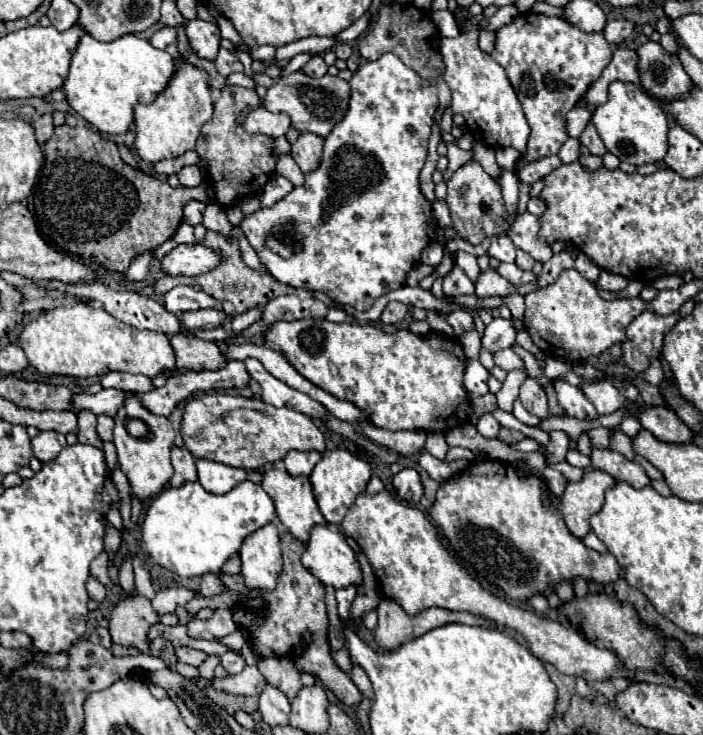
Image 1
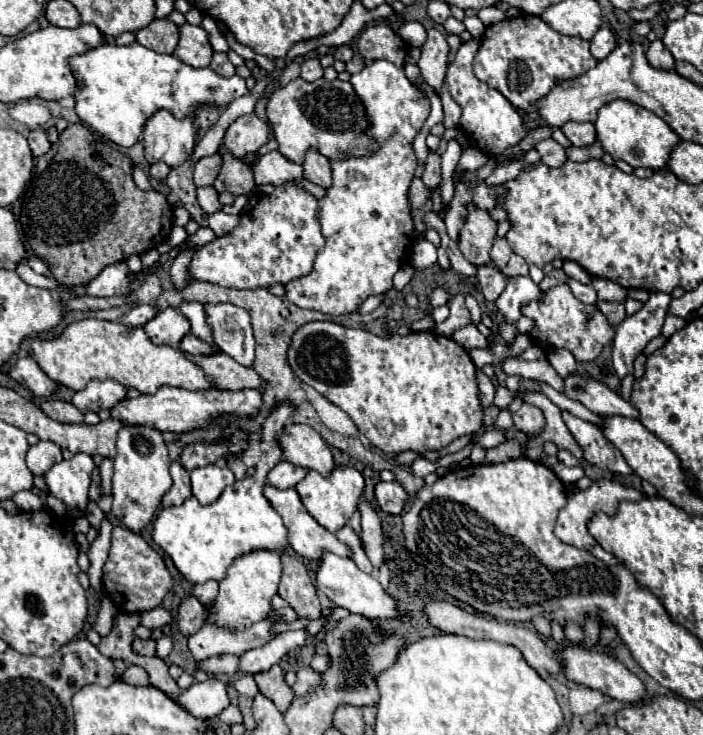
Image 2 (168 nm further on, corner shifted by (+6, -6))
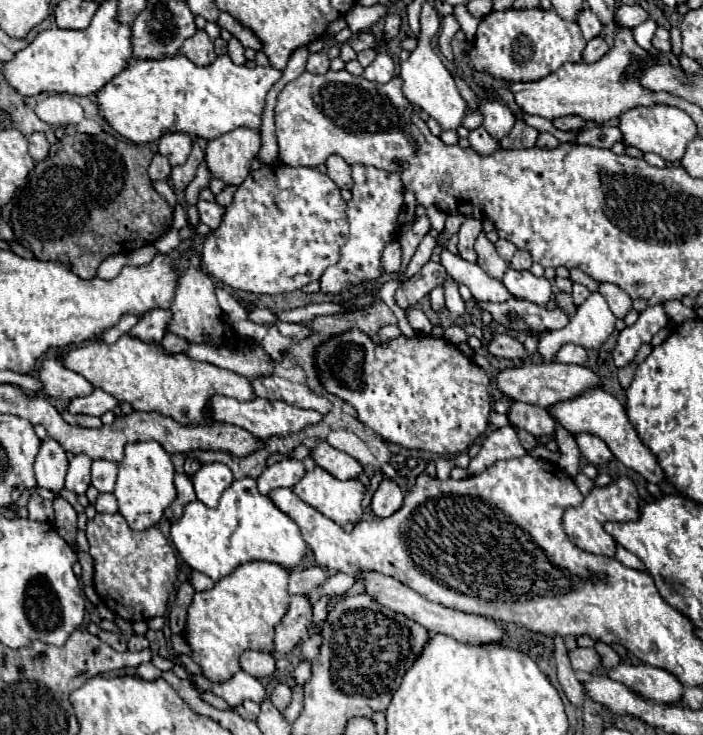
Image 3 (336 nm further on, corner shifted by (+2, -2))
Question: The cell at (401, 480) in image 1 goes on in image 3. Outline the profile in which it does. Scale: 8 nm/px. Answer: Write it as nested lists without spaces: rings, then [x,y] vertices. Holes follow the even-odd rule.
[[[382,479],[382,483],[378,485],[374,497],[372,497],[372,511],[376,517],[390,517],[394,515],[404,501],[404,493],[402,489],[390,481],[390,479]]]

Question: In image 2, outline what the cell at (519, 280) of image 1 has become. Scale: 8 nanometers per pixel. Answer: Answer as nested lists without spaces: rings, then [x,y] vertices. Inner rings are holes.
[[[480,265],[480,267],[476,267],[476,277],[480,281],[484,299],[490,301],[490,303],[494,303],[498,299],[498,295],[506,287],[504,273],[500,269],[496,269],[494,265]]]

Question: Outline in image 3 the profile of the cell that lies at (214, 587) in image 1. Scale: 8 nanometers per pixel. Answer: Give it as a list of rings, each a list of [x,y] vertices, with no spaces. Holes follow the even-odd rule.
[[[194,571],[192,573],[192,577],[190,577],[190,583],[192,583],[192,587],[194,587],[194,591],[208,591],[208,589],[212,589],[214,587],[214,579],[210,579],[208,575],[204,575],[204,573],[198,573],[198,571]]]

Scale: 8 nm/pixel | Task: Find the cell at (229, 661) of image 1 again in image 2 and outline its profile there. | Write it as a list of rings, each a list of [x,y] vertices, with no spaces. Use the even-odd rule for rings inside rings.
[[[208,679],[204,683],[194,683],[176,699],[194,717],[210,719],[230,705],[226,695],[226,683],[220,679]]]

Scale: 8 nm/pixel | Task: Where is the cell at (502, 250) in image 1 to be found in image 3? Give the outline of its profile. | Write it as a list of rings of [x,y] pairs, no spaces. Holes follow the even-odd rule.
[[[498,239],[496,241],[496,251],[498,251],[498,255],[504,261],[510,261],[514,257],[514,253],[516,253],[516,245],[510,243],[510,241],[506,241],[506,239]]]

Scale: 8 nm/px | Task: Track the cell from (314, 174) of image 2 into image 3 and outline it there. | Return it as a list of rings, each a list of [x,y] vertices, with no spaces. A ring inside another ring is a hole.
[[[330,155],[330,157],[326,159],[326,175],[328,175],[340,189],[350,189],[350,187],[352,187],[350,165],[348,165],[340,155]]]

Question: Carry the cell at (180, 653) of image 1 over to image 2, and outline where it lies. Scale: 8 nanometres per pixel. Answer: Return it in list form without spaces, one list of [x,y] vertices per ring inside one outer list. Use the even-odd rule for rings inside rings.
[[[216,655],[200,663],[198,669],[210,671],[214,675],[238,675],[240,673],[240,657],[238,655]]]

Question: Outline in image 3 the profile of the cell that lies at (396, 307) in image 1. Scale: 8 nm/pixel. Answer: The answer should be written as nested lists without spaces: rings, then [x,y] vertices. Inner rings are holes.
[[[428,261],[412,279],[408,279],[396,289],[396,305],[404,311],[408,307],[414,307],[424,295],[428,295],[436,285],[440,285],[446,279],[446,275],[446,269],[438,261]]]

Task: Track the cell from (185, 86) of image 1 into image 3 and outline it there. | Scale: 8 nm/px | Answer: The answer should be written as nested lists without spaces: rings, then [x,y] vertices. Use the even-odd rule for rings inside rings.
[[[168,131],[158,139],[158,153],[164,155],[172,165],[186,163],[192,151],[192,139],[182,131]]]

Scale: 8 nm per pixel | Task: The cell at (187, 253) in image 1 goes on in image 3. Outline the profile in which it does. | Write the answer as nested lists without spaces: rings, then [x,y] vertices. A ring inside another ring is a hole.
[[[276,163],[274,169],[272,165],[266,165],[264,169],[258,169],[258,171],[252,171],[246,181],[238,187],[236,195],[234,195],[234,201],[226,207],[226,213],[224,213],[224,219],[220,223],[218,229],[214,229],[206,241],[204,241],[204,249],[202,249],[202,263],[206,267],[206,271],[222,281],[224,285],[232,287],[232,289],[242,289],[242,291],[252,291],[252,293],[268,293],[268,295],[276,295],[276,293],[288,293],[288,291],[294,291],[294,289],[300,289],[302,285],[310,283],[310,281],[318,281],[322,271],[330,265],[334,265],[338,261],[338,255],[340,255],[340,247],[346,243],[346,235],[348,235],[348,223],[346,223],[346,201],[340,197],[340,189],[328,179],[328,175],[320,173],[318,169],[312,169],[312,167],[288,167],[288,165],[282,165],[282,163]]]

